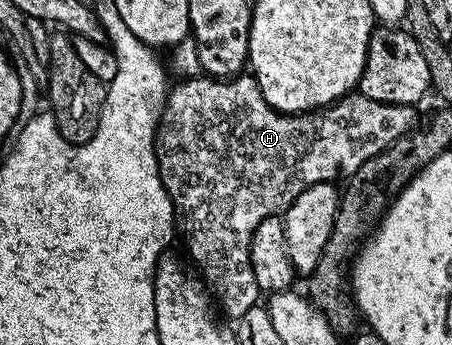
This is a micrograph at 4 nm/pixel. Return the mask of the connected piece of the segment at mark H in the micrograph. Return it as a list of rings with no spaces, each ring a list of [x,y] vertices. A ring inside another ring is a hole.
[[[190,75],[182,79],[182,82],[175,89],[173,86],[167,92],[165,102],[160,109],[158,130],[154,132],[154,154],[158,160],[158,174],[168,191],[170,202],[174,204],[174,220],[177,232],[180,237],[186,240],[186,249],[190,252],[191,259],[195,261],[193,264],[196,266],[197,272],[204,278],[206,288],[212,294],[217,308],[227,318],[243,317],[248,310],[259,304],[260,290],[256,283],[256,275],[250,266],[250,244],[256,227],[260,227],[260,223],[264,219],[285,214],[286,208],[296,199],[296,195],[300,195],[300,191],[304,191],[310,185],[324,183],[325,181],[337,182],[338,177],[349,179],[356,171],[360,171],[360,167],[364,167],[364,163],[368,163],[368,159],[380,155],[380,151],[384,151],[392,143],[396,143],[396,139],[400,139],[405,133],[409,133],[411,129],[415,128],[416,122],[419,120],[419,118],[417,119],[418,111],[412,105],[380,103],[376,99],[368,99],[363,93],[351,91],[340,100],[335,101],[334,104],[317,111],[279,113],[264,99],[264,95],[258,86],[258,80],[252,75],[235,75],[229,79],[219,79],[209,75]]]

